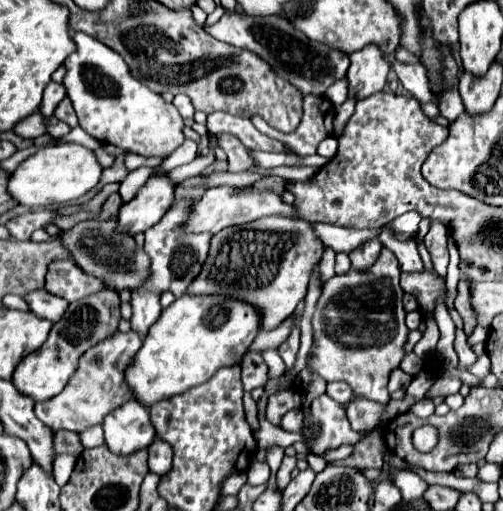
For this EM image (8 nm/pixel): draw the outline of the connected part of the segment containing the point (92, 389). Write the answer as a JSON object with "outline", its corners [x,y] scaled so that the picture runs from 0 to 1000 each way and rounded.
{"outline":[[[229,648],[229,656],[205,663],[205,671],[193,671],[173,691],[165,691],[149,734],[137,742],[133,757],[113,777],[85,789],[70,789],[70,812],[78,812],[78,820],[101,840],[137,840],[153,847],[185,832],[201,832],[213,808],[260,781],[260,765],[249,753],[245,726],[260,710],[260,699],[272,691],[276,679],[280,659],[272,648]]]}

